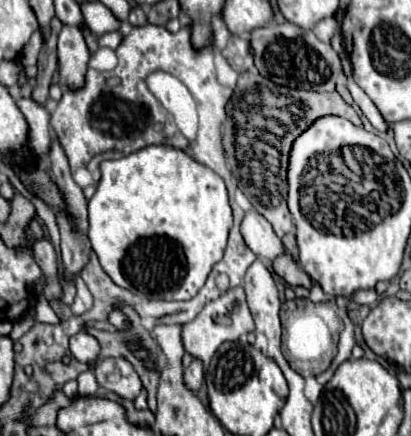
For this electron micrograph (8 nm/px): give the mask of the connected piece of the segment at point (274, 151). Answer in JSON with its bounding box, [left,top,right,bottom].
[223,72,361,238]

